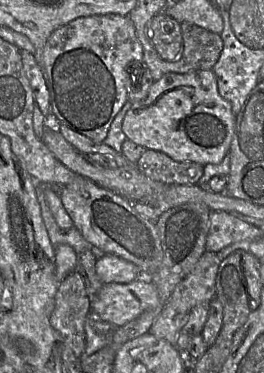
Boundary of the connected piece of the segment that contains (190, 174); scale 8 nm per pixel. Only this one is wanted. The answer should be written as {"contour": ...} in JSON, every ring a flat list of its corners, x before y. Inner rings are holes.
{"contour":[[146,149,136,167,148,178,169,185,194,185,203,175,203,166,195,162,177,162,166,154]]}

